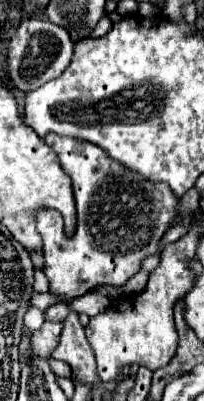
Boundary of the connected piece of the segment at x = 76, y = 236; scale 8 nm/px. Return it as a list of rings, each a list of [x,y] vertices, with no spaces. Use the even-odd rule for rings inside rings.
[[[48,134],[44,140],[56,152],[62,170],[72,178],[78,208],[78,228],[70,238],[62,230],[62,218],[58,212],[44,210],[38,214],[36,226],[44,240],[44,274],[50,280],[50,292],[60,294],[64,302],[70,302],[72,298],[82,296],[100,284],[122,286],[128,278],[132,278],[140,270],[142,258],[156,252],[160,238],[164,236],[168,224],[174,220],[178,198],[174,198],[174,194],[166,184],[154,184],[144,180],[142,176],[136,176],[126,166],[112,160],[102,148],[90,142],[64,138],[58,134]]]

